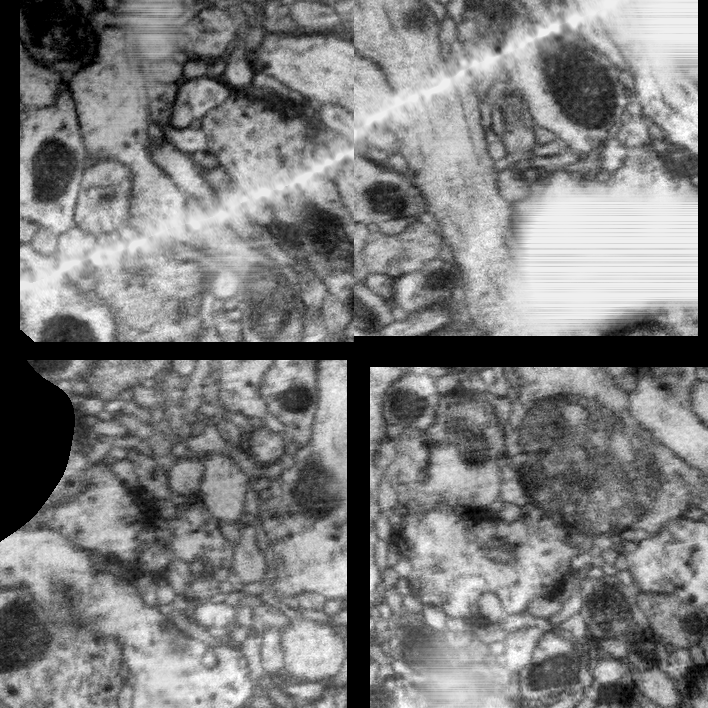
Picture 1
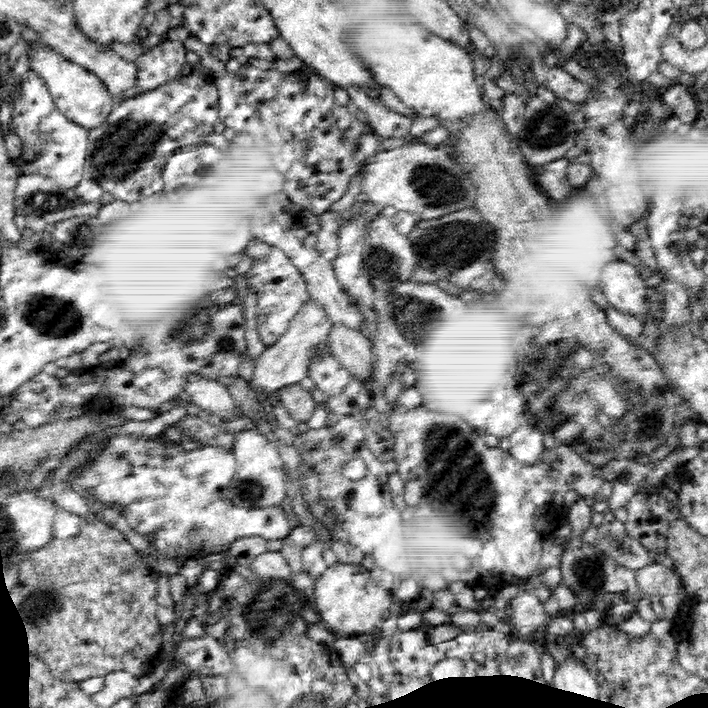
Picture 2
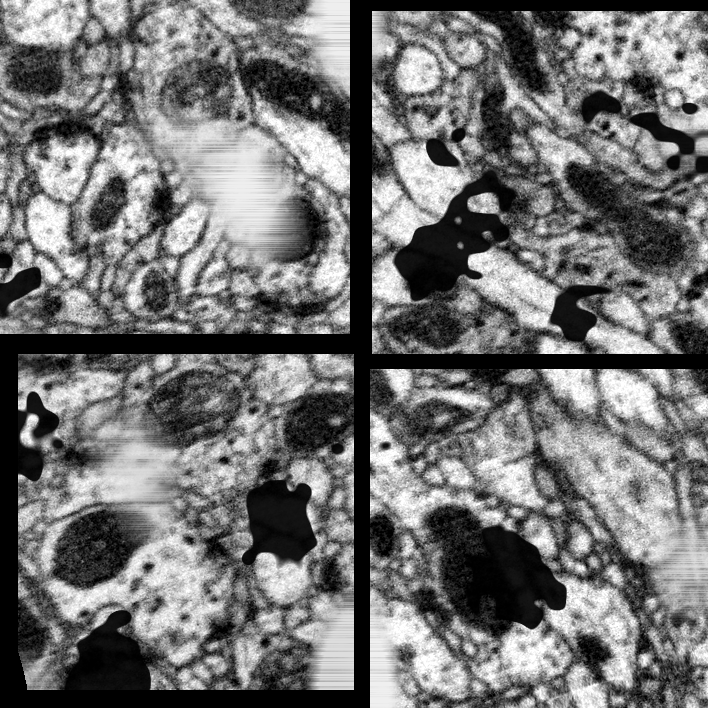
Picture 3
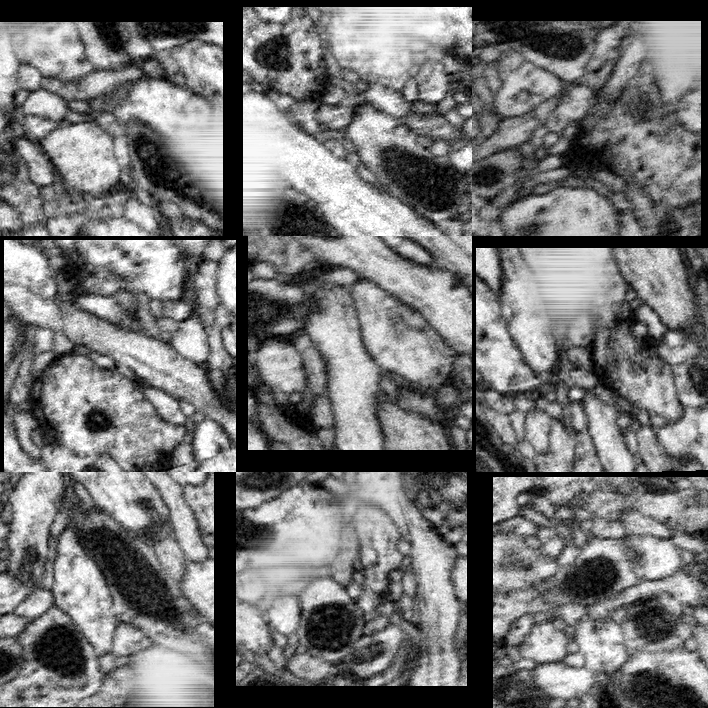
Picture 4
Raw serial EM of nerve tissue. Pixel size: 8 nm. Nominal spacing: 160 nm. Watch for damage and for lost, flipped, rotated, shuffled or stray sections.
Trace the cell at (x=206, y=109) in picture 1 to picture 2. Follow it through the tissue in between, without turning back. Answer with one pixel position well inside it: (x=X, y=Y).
(x=159, y=65)

